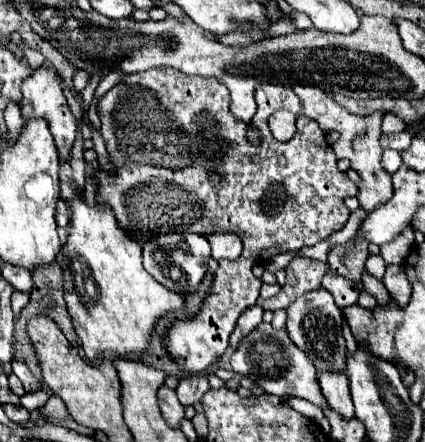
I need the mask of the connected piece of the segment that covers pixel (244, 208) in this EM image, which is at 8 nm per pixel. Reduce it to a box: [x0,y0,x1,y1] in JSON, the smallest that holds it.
[95,67,357,371]

